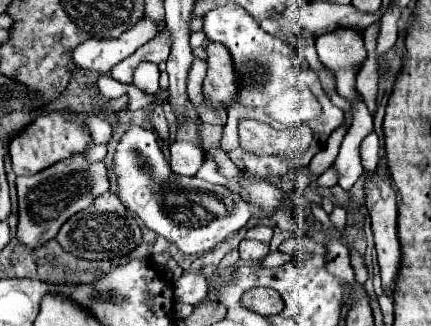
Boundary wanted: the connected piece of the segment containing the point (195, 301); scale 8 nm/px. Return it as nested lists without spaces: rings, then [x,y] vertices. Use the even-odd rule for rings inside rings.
[[[185,273],[173,283],[173,295],[177,301],[195,307],[207,299],[207,281],[199,273]]]

